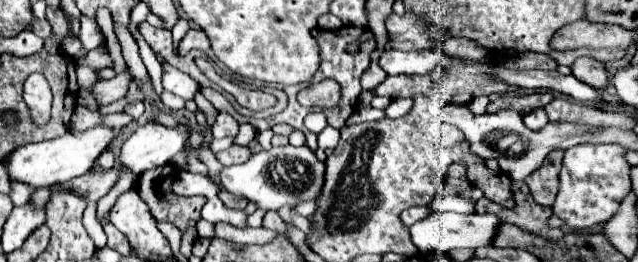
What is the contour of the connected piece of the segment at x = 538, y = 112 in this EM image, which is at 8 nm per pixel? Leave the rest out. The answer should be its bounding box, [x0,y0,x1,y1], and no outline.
[524,108,546,128]

